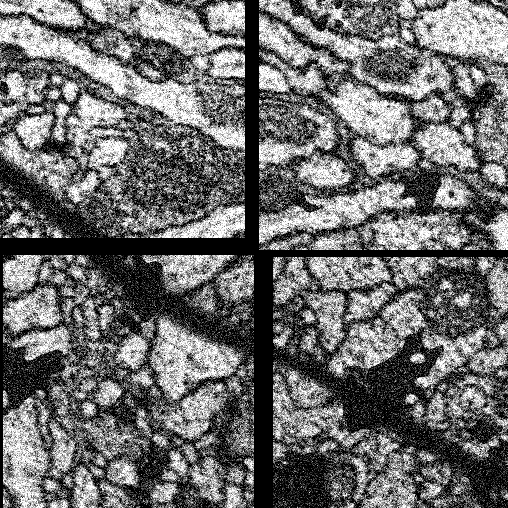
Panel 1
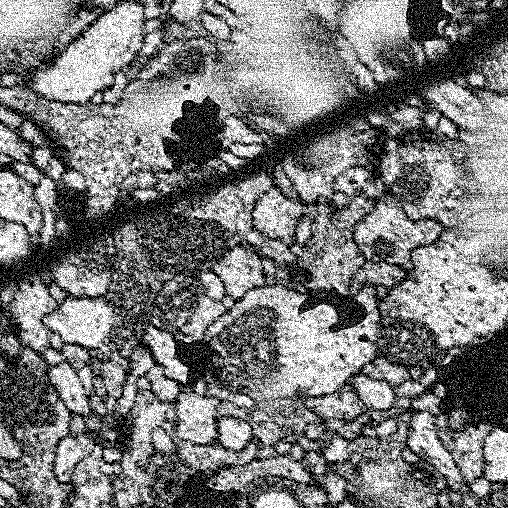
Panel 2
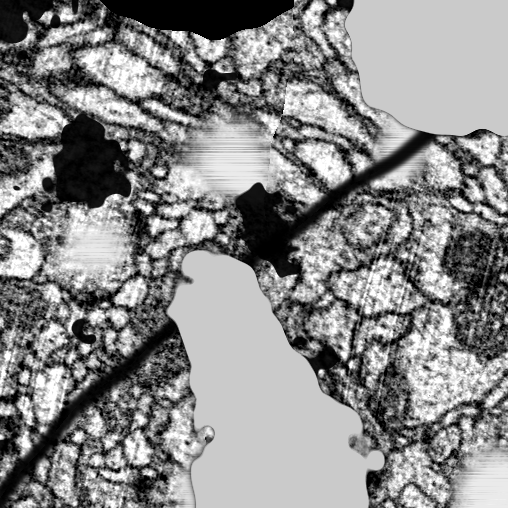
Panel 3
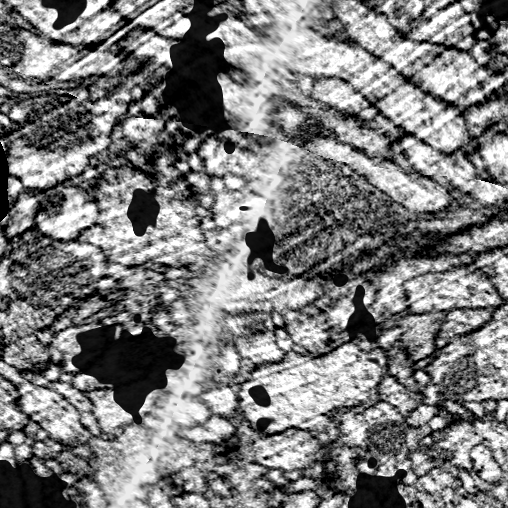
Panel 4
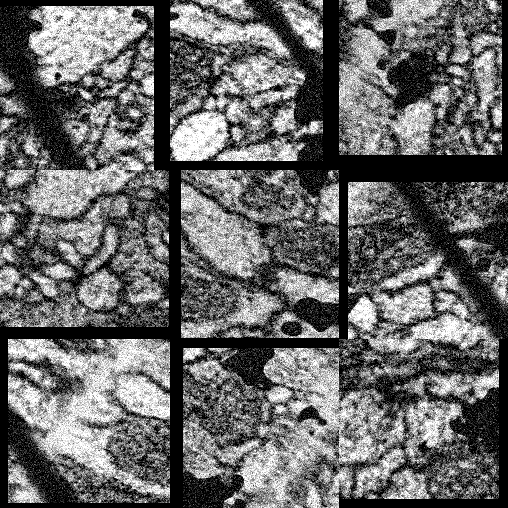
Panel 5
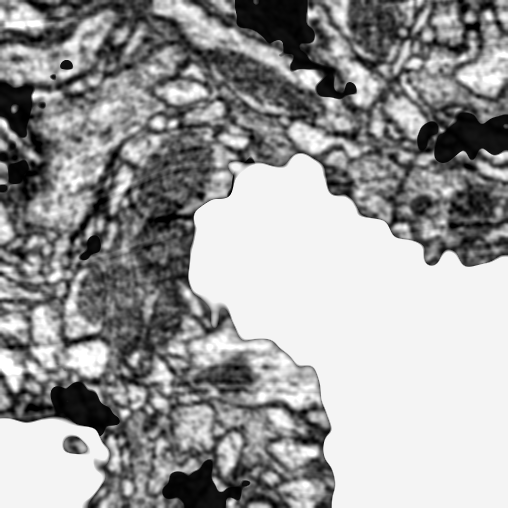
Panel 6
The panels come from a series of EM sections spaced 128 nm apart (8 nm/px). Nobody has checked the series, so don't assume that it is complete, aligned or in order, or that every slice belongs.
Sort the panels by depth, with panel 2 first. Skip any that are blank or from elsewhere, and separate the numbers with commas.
2, 6, 3, 4, 1, 5

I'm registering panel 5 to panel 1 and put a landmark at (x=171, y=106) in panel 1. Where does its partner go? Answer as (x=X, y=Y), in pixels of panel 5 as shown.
(x=76, y=444)

